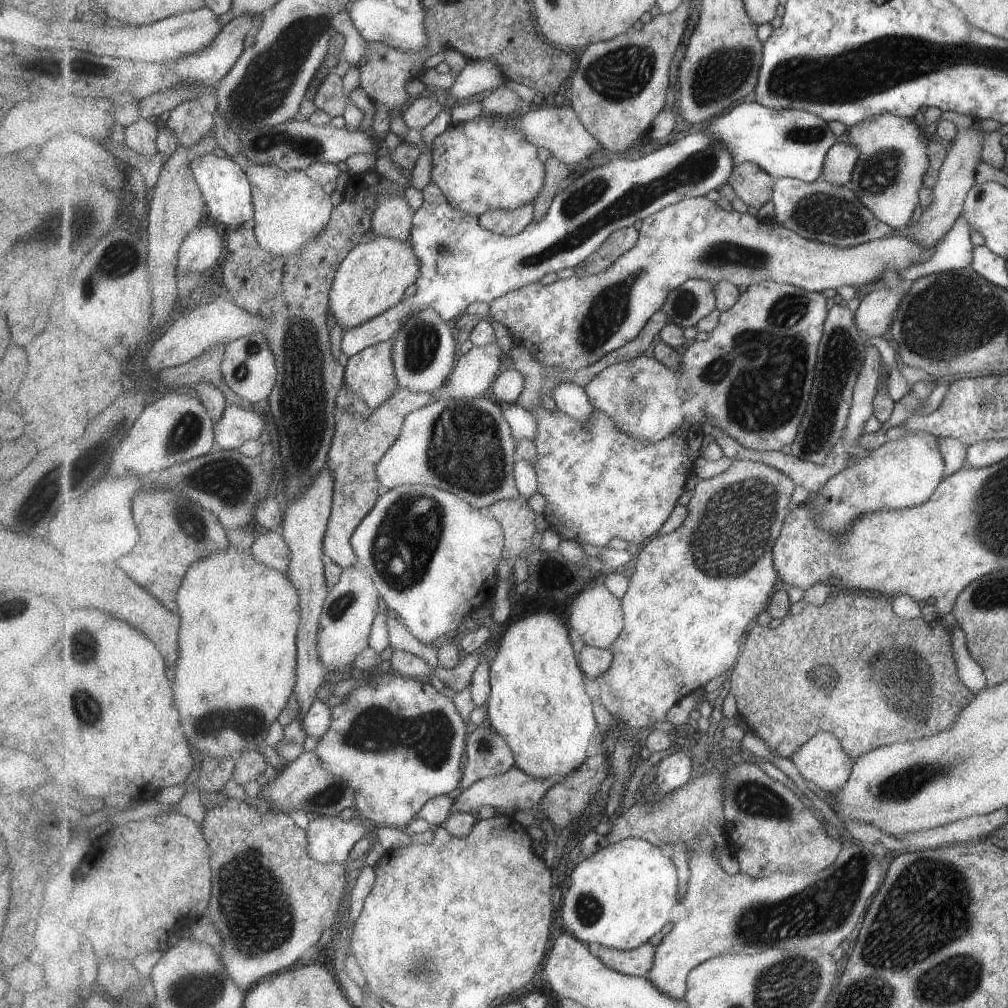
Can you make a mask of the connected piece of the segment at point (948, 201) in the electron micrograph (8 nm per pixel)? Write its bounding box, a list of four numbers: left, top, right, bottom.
[900,111,987,250]

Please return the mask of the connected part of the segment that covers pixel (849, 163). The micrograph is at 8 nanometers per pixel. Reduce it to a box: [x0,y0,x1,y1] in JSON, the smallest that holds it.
[819,140,859,187]

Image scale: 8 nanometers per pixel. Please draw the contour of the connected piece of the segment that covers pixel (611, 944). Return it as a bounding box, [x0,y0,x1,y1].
[561,837,679,951]

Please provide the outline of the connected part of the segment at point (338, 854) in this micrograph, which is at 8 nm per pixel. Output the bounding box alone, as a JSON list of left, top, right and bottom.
[309,815,375,863]

